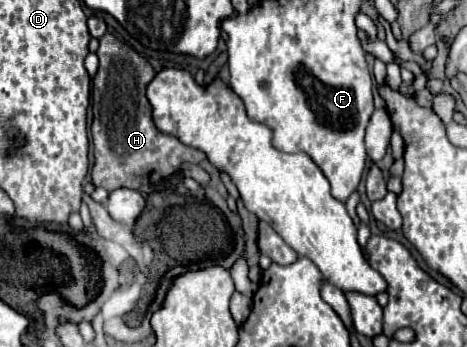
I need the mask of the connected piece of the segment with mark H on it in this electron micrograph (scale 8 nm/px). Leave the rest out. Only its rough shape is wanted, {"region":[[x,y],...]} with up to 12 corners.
{"region":[[110,33],[92,77],[92,183],[154,185],[204,151],[154,127],[156,71]]}

